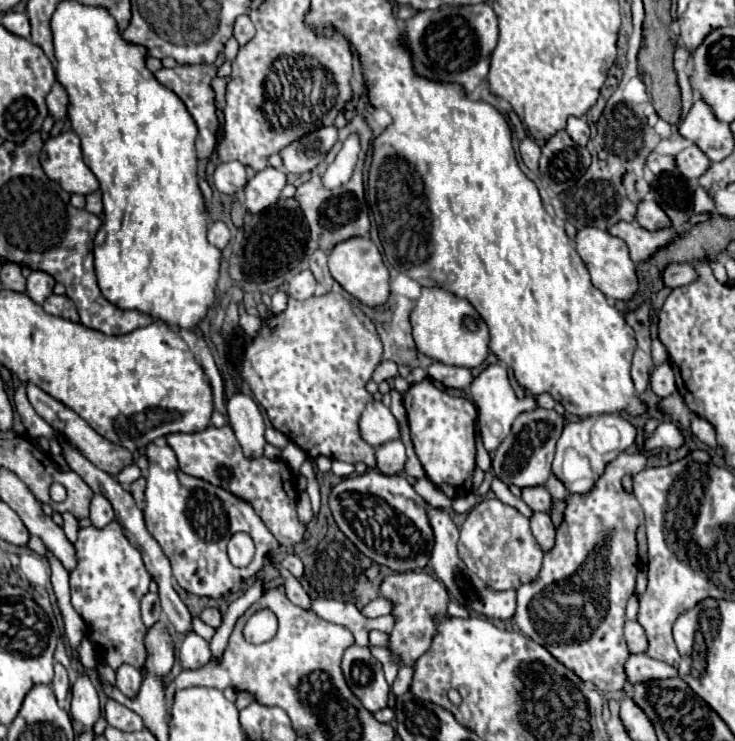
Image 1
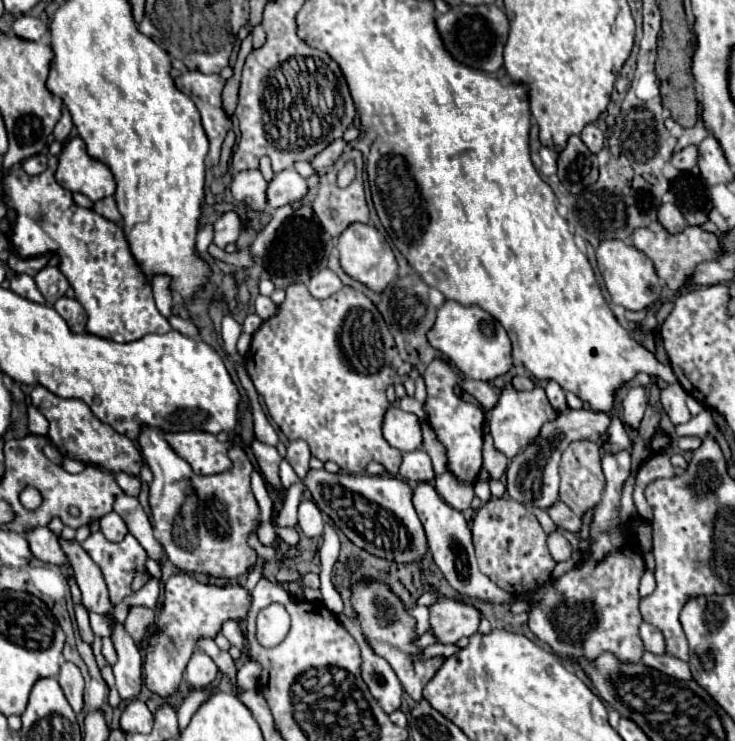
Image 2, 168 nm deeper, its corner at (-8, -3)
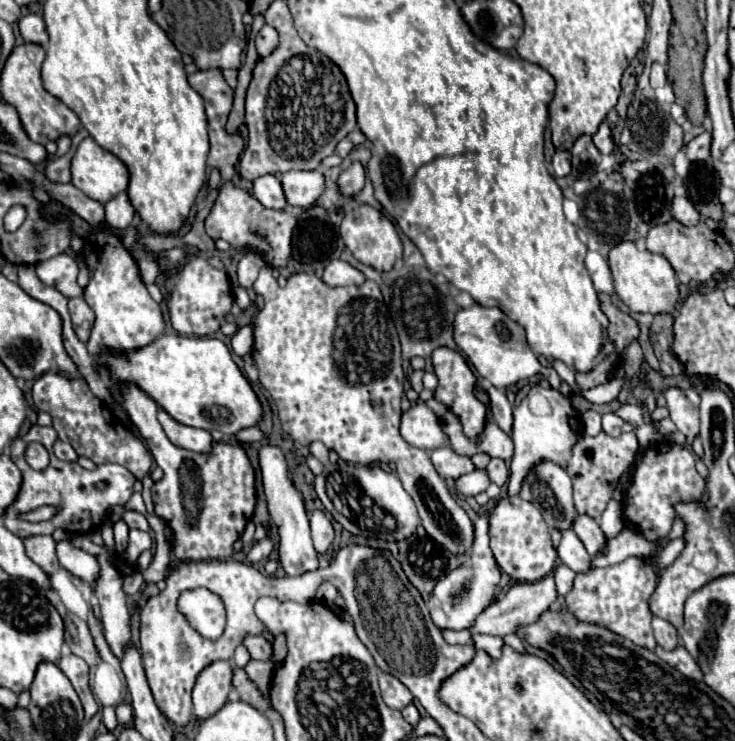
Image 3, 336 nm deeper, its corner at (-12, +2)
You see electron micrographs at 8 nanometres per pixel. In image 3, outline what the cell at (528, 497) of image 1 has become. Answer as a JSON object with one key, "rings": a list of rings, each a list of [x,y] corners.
{"rings":[[[576,515],[574,523],[572,523],[572,531],[580,537],[580,541],[584,543],[584,547],[590,555],[596,555],[606,547],[606,537],[604,537],[602,529],[588,515]]]}

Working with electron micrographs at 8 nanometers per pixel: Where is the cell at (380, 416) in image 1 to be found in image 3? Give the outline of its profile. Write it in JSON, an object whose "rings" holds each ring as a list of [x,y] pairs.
{"rings":[[[420,401],[402,413],[400,435],[414,447],[432,451],[448,443],[438,417]]]}

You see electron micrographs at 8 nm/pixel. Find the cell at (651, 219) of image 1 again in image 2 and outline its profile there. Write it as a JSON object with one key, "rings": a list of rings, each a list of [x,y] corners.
{"rings":[[[664,204],[660,208],[660,212],[658,212],[658,220],[672,234],[678,234],[678,232],[682,232],[688,226],[684,216],[682,216],[682,212],[674,204]]]}

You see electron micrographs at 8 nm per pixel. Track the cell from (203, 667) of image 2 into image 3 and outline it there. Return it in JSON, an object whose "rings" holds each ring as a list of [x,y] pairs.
{"rings":[[[216,661],[204,667],[196,677],[196,685],[192,689],[194,701],[194,715],[198,719],[206,719],[214,715],[230,695],[230,679],[232,679],[232,665],[228,661]]]}

